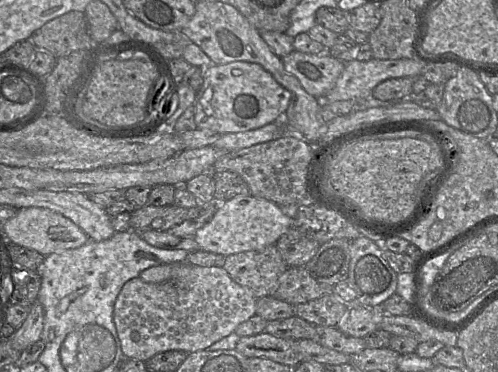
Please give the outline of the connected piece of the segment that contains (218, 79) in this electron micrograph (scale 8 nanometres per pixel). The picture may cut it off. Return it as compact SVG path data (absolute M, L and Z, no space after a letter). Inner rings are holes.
M234 61L224 65L211 64L205 70L203 83L196 93L195 123L197 128L209 129L219 134L238 133L260 128L266 124L280 121L284 117L291 93L279 84L275 78L257 63Z

